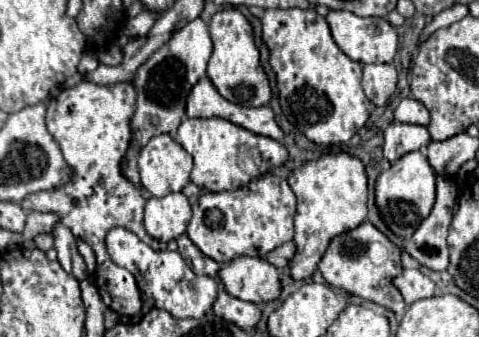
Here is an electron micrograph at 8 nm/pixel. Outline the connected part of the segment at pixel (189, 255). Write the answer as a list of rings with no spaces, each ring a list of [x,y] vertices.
[[[182,234],[176,242],[178,242],[180,256],[186,260],[196,275],[208,275],[216,278],[220,265],[202,254],[186,234]]]

